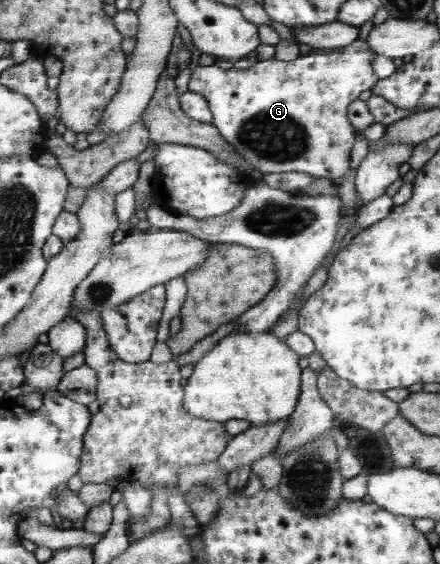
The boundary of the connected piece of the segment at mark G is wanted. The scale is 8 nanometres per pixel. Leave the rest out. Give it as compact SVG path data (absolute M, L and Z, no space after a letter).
M357 38L343 49L312 50L290 62L280 62L271 57L270 60L257 61L246 70L233 67L222 70L215 65L197 66L189 74L187 91L206 99L212 112L211 123L217 127L218 134L262 175L304 172L314 178L328 178L337 184L348 176L346 156L350 156L350 148L355 143L354 128L347 119L347 108L360 92L377 84L379 78L372 70L374 57L367 43Z

